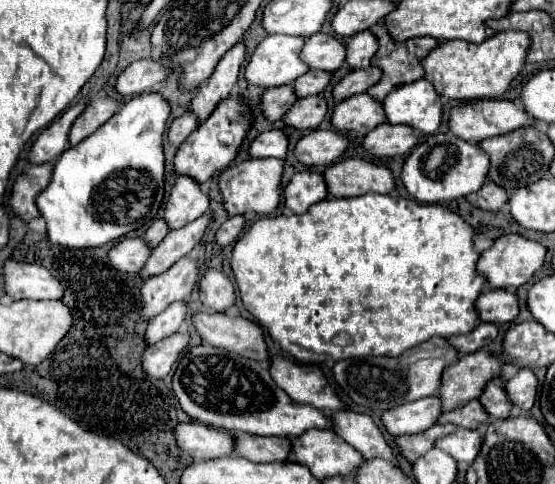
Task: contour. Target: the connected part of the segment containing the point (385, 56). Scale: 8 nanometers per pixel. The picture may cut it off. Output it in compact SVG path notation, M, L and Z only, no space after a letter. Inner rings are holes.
M377 23L375 27L371 27L371 31L373 31L373 33L377 35L377 39L379 39L379 51L377 51L377 55L373 57L371 63L383 69L383 77L381 77L381 81L379 81L377 85L373 85L367 93L369 93L373 99L383 101L393 89L399 89L399 87L403 87L405 83L413 83L413 81L417 81L417 79L421 79L421 77L425 75L421 61L439 45L439 41L433 39L433 37L415 37L415 39L407 39L407 41L395 43L393 37L389 35L387 27L381 25L381 23Z

